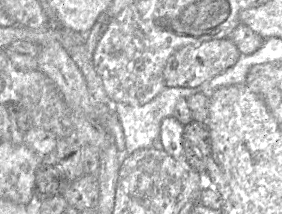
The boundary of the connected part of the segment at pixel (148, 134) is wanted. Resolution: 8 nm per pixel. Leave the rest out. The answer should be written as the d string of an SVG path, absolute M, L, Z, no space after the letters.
M198 86L192 88L165 87L155 98L141 106L131 106L124 103L112 103L113 110L123 128L126 154L138 149L156 148L163 150L160 143L161 122L166 117L173 117L175 106L180 98L188 98L198 92Z

